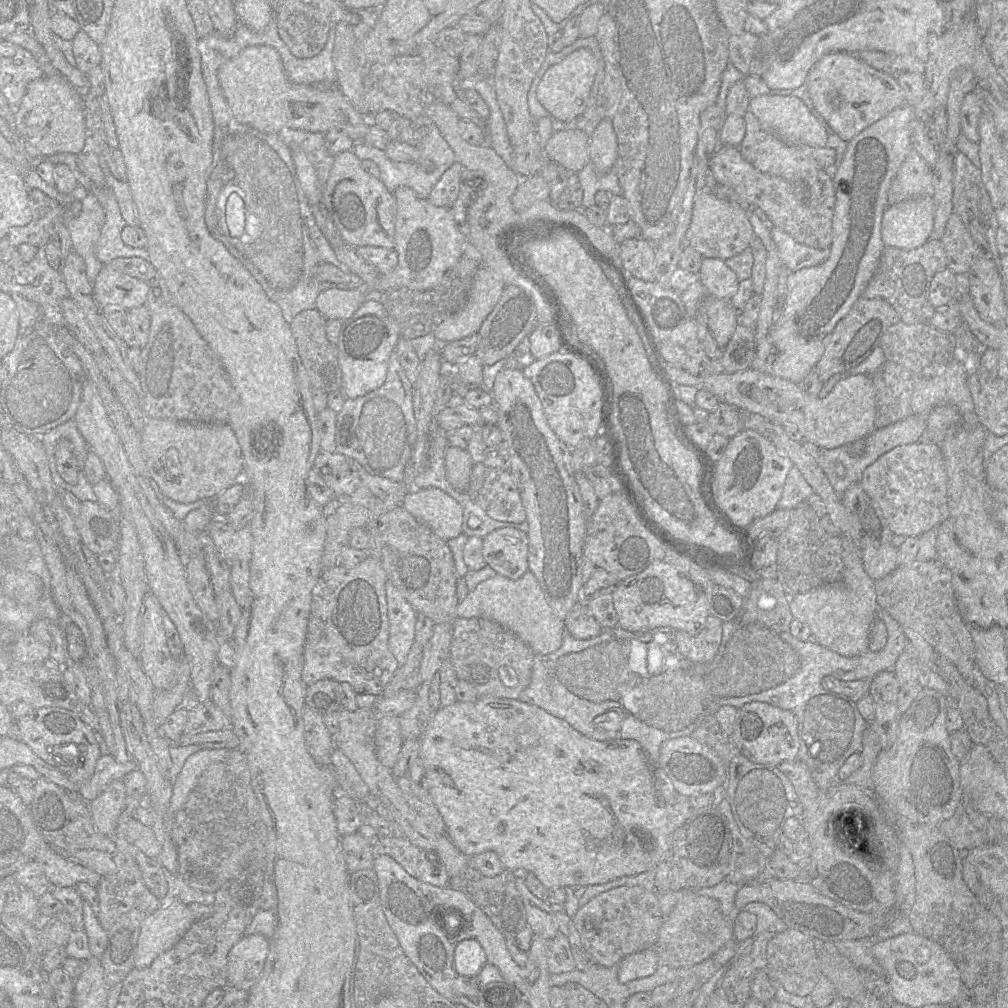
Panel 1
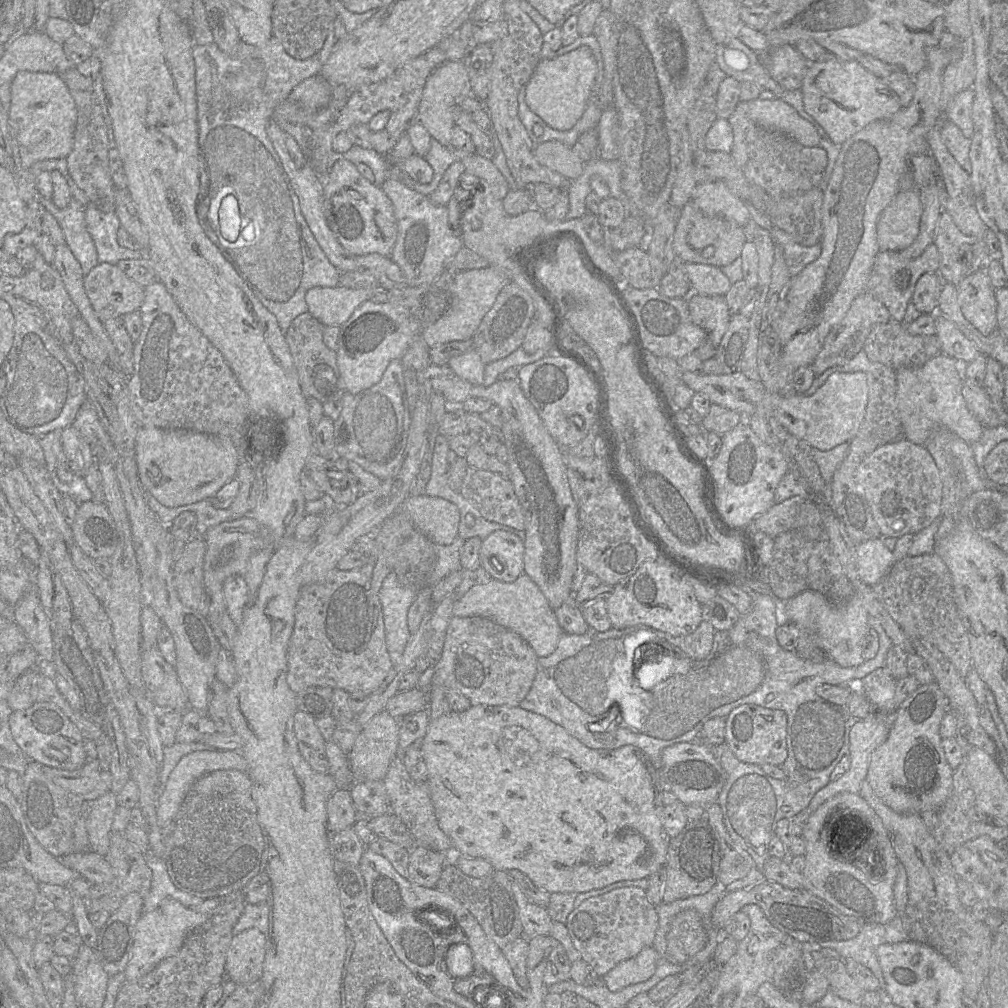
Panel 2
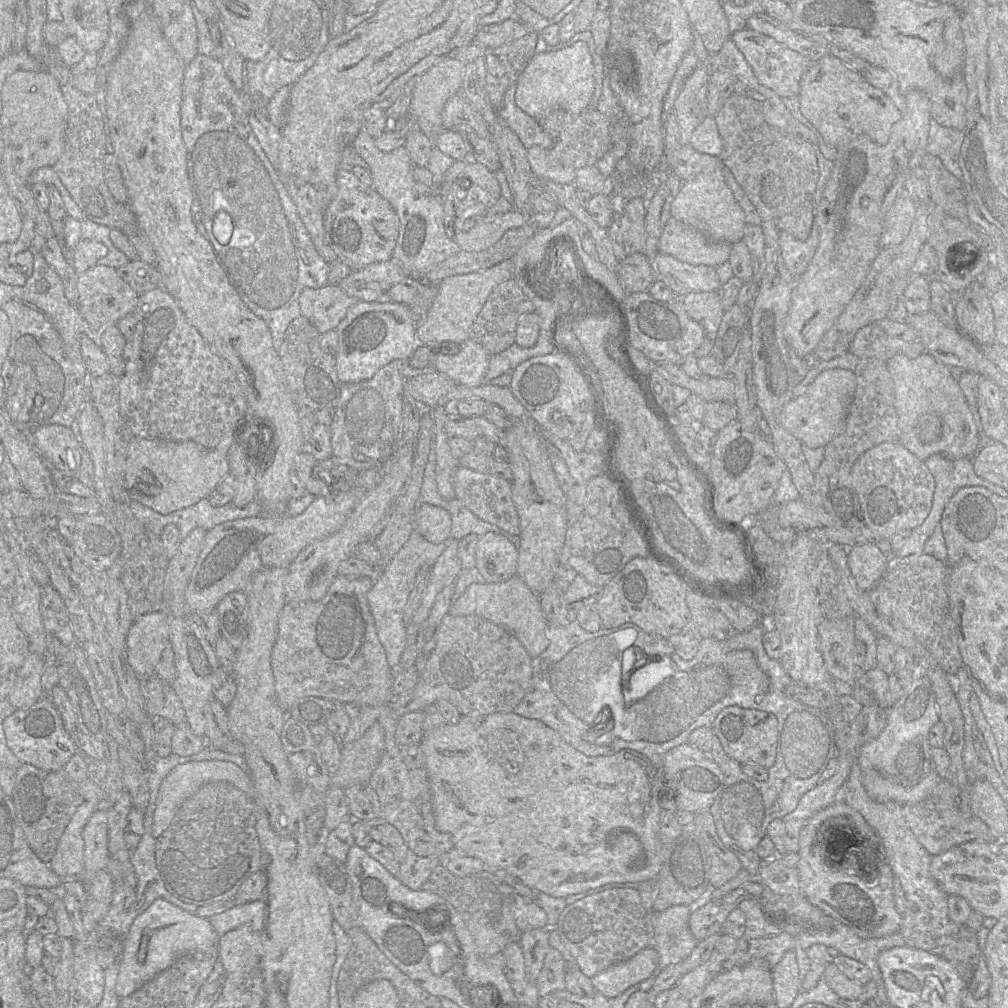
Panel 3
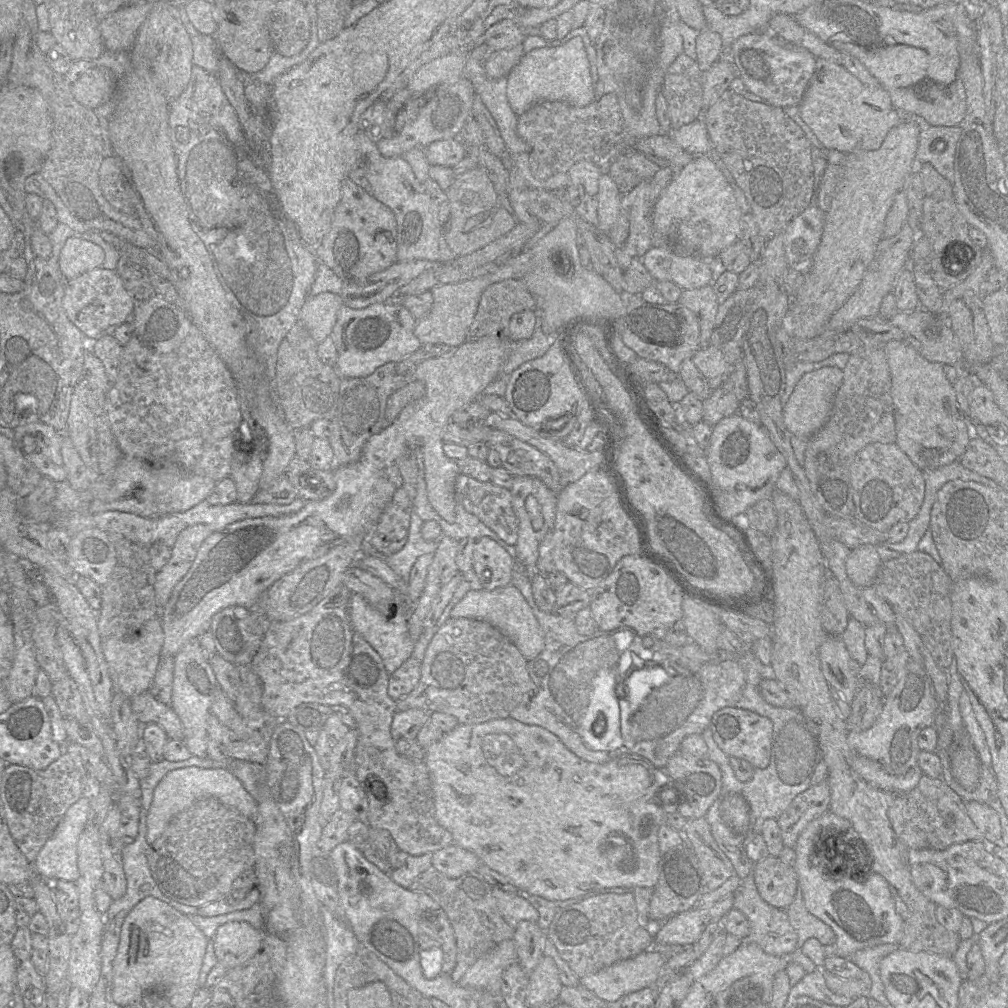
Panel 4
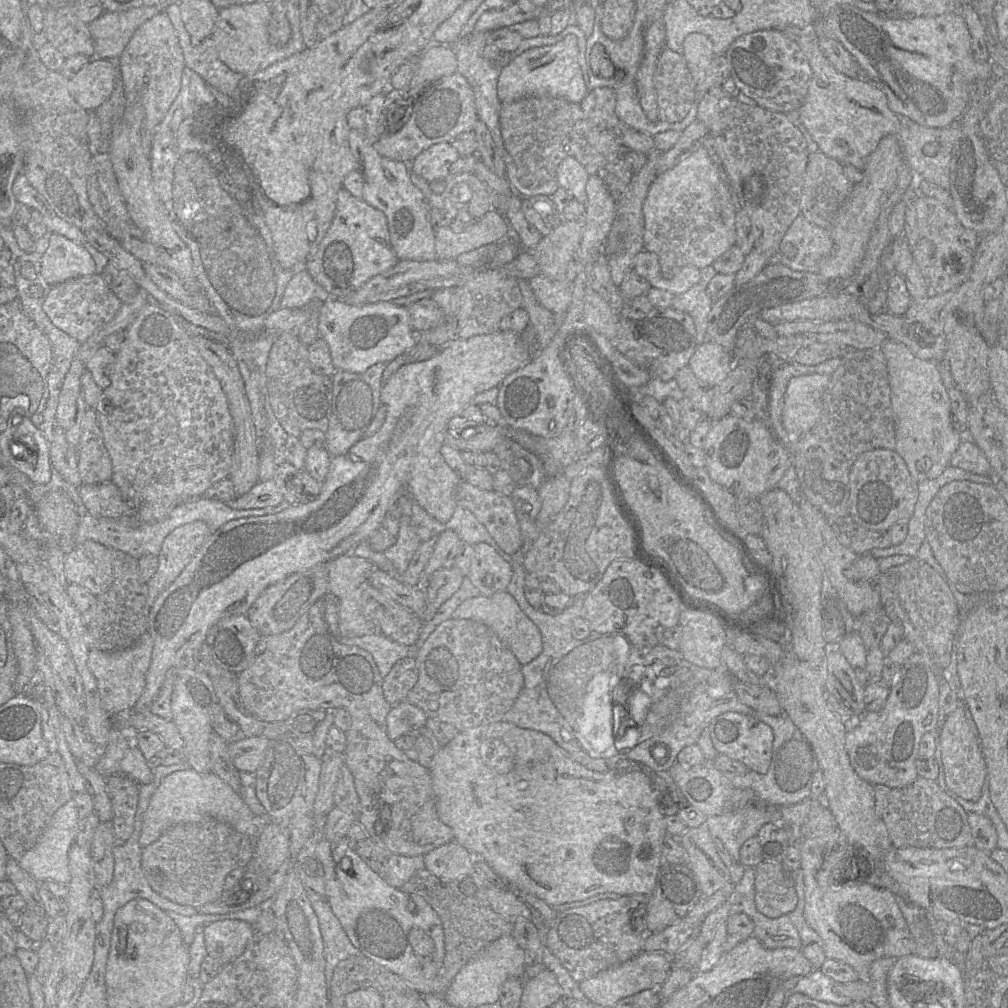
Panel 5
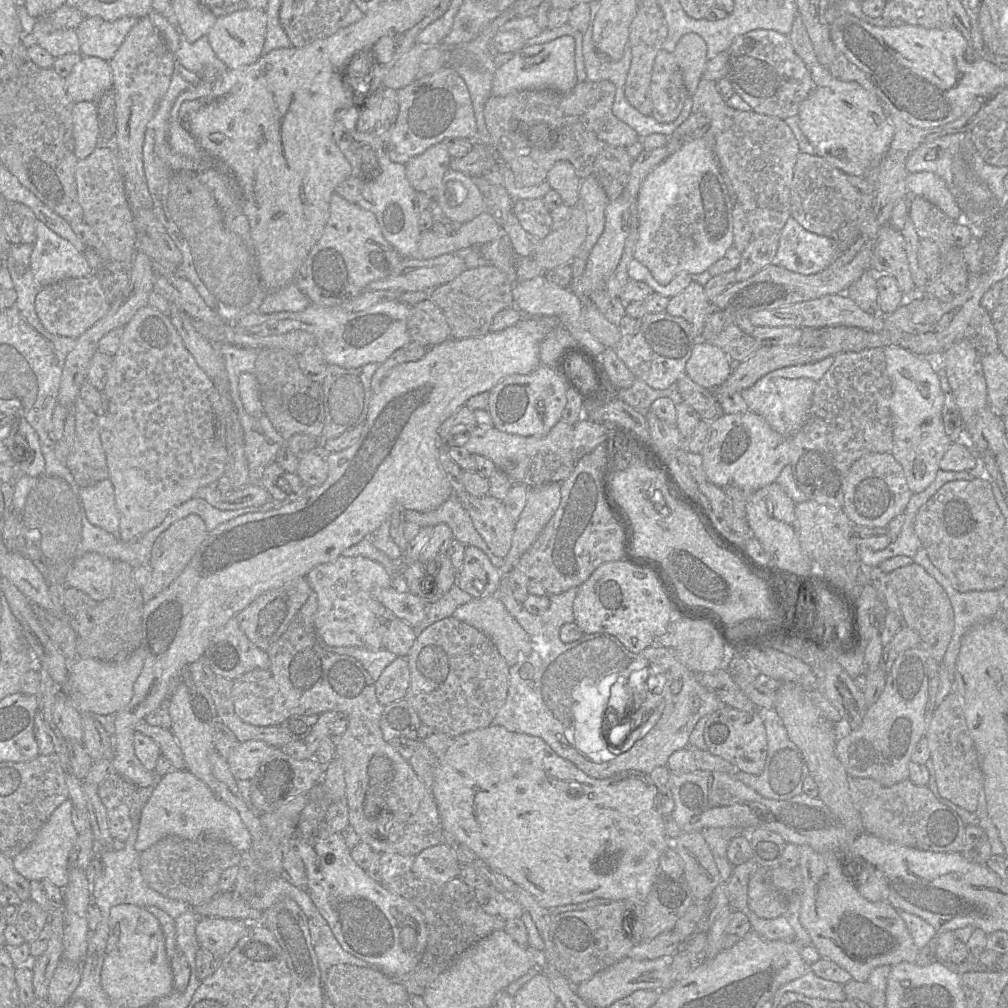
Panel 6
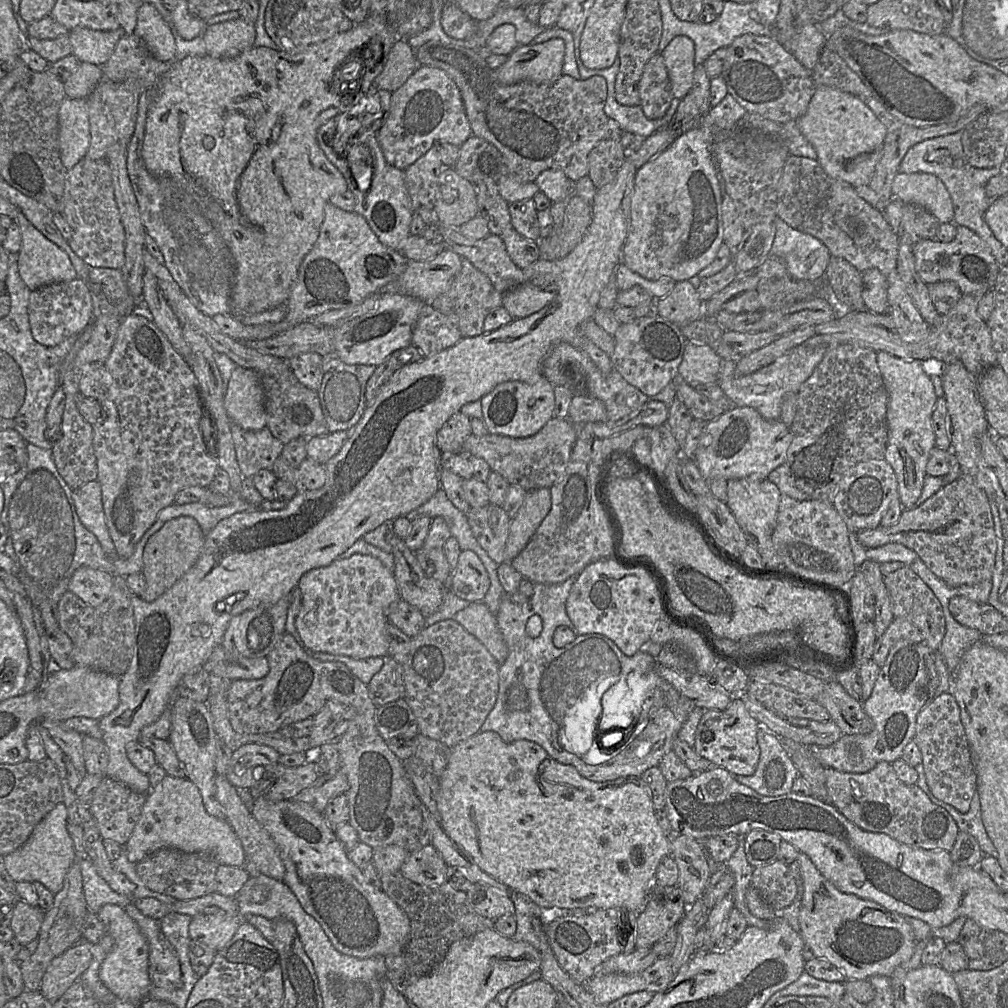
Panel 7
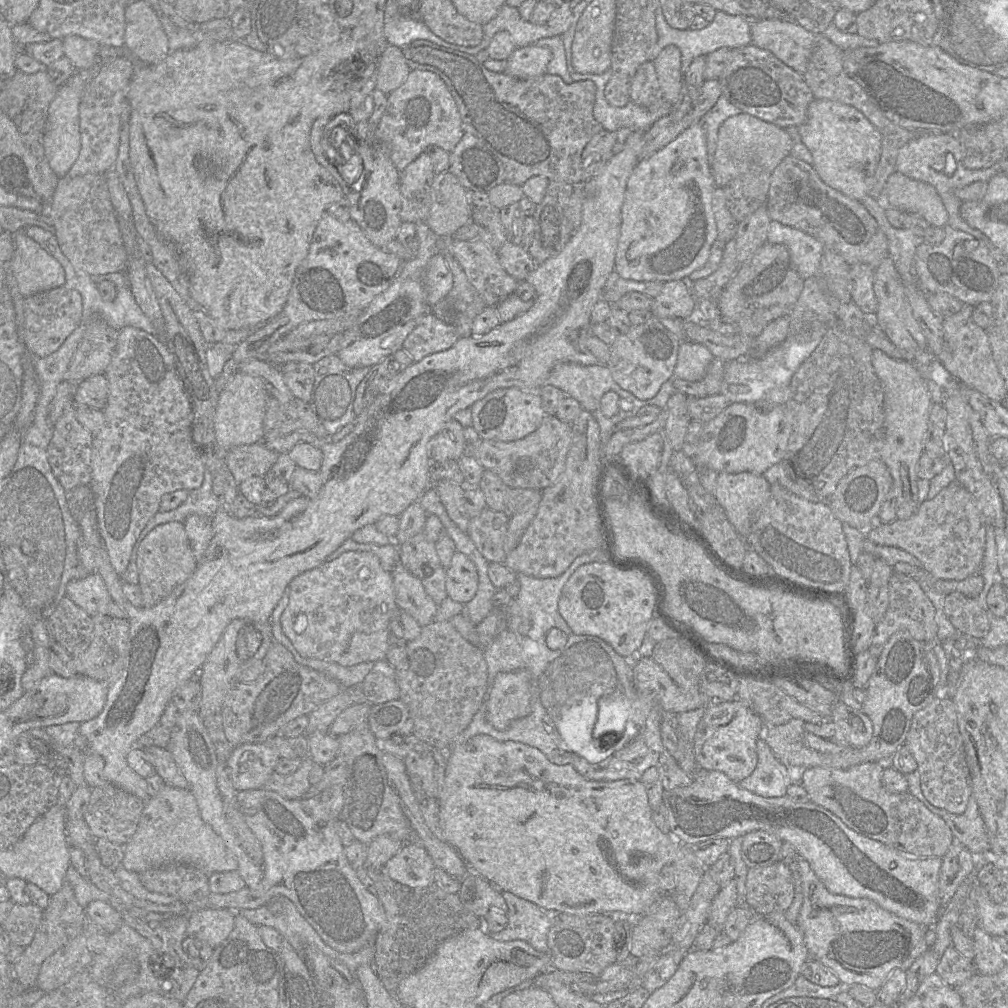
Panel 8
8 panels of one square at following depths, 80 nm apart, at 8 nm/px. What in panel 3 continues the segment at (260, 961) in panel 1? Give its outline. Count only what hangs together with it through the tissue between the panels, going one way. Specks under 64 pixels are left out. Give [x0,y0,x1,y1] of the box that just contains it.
[217,926,263,975]

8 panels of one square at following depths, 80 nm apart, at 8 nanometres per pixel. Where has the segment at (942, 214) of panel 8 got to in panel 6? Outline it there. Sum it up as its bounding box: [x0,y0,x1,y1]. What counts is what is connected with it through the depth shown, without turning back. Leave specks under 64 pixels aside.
[905,172,961,221]

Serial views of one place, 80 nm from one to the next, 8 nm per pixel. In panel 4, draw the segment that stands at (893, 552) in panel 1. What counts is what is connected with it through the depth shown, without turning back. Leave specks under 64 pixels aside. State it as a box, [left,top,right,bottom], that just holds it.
[846,544,882,587]

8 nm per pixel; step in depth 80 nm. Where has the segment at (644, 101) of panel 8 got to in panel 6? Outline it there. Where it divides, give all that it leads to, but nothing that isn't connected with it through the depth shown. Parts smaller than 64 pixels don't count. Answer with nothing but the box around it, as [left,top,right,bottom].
[650,50,690,123]

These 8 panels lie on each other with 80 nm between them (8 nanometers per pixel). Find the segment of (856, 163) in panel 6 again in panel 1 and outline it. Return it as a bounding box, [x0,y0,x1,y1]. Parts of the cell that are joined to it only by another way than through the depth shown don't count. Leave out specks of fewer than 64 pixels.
[805,51,905,142]

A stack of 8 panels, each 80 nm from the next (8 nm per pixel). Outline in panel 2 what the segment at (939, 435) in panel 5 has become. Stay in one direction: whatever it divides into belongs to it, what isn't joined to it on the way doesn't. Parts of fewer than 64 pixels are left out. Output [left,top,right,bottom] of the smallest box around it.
[896,353,984,445]

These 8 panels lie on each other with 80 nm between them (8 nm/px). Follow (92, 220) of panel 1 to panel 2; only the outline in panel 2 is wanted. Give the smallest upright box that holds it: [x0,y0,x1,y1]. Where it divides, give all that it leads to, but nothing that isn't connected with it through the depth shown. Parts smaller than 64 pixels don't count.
[38,193,100,274]

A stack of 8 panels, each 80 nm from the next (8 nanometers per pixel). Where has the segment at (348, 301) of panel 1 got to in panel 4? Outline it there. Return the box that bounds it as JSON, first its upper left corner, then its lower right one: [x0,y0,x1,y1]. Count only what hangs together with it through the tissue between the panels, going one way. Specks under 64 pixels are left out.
[299,292,342,344]

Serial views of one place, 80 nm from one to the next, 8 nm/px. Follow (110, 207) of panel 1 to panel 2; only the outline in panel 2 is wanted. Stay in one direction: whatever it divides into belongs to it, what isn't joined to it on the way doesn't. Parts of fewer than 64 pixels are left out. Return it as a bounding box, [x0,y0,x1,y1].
[85,203,148,265]

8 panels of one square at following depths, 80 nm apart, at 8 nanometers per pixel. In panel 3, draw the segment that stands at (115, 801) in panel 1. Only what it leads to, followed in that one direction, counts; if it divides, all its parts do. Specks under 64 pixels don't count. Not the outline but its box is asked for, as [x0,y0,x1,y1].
[70,809,109,882]

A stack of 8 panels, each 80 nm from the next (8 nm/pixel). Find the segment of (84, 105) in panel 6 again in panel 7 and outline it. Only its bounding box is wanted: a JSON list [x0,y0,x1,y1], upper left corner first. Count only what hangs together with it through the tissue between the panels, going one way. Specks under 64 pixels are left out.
[59,97,90,171]

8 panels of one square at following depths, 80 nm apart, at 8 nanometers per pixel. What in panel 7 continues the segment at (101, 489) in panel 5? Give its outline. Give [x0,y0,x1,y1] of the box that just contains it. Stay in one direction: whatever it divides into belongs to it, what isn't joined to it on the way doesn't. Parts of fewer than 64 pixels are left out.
[72,481,118,559]

